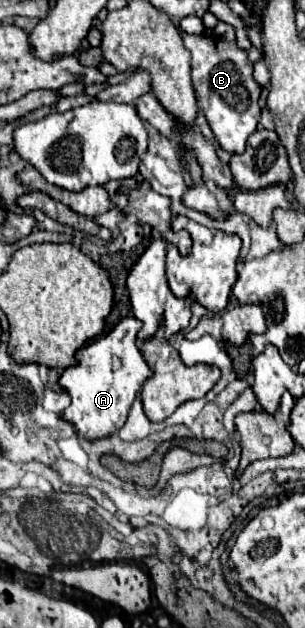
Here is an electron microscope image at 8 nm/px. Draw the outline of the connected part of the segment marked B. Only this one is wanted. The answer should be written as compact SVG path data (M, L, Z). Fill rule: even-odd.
M180 31L180 35L184 47L192 53L192 85L218 145L228 153L242 153L246 139L260 123L260 85L254 81L246 51L224 39L214 41L212 37L188 35L184 31Z

